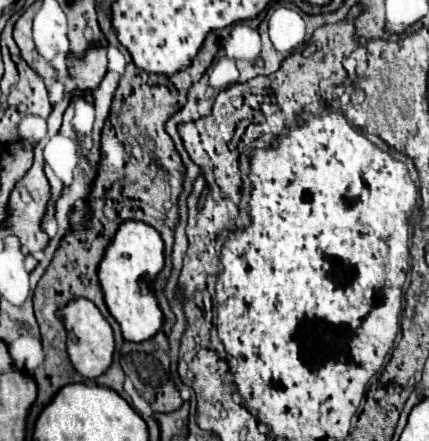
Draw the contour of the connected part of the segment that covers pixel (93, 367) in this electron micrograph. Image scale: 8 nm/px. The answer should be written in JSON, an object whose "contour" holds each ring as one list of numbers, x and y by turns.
{"contour":[[77,298,77,300,71,300,69,304,65,304,65,308,59,308,57,316,61,316,61,320,65,324,67,352,69,352,69,358,71,358,71,364,75,366,75,370,85,378,97,378,99,374,103,374,113,360,115,342,113,342,113,330,109,326,109,322,103,318,103,314,97,310,97,306,91,300]]}

